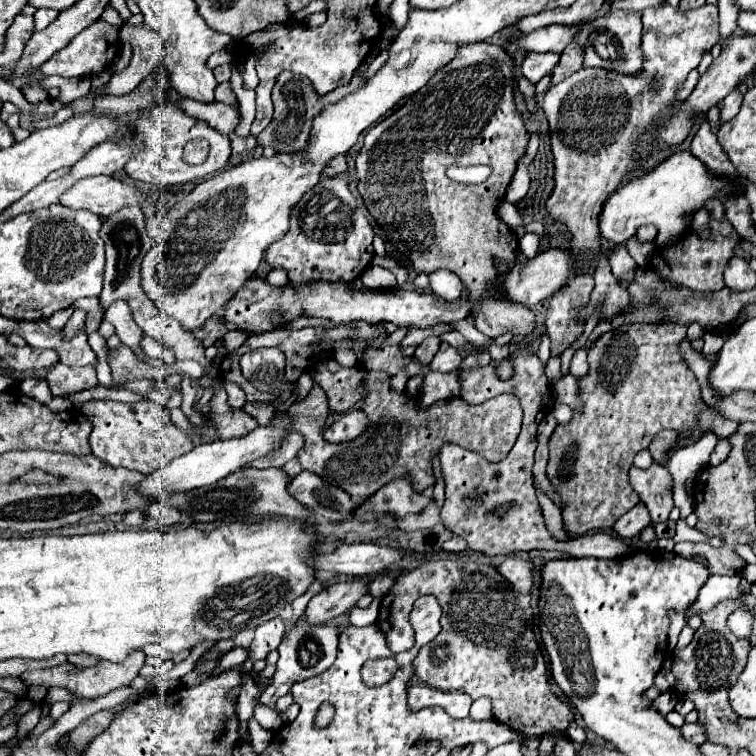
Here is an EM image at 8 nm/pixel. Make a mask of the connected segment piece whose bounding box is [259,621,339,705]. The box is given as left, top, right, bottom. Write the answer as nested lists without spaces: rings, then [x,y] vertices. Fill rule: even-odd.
[[[299,621],[289,633],[285,633],[281,645],[279,645],[279,661],[277,661],[277,671],[273,675],[273,681],[265,687],[261,693],[259,701],[267,705],[275,705],[275,701],[291,691],[291,687],[297,681],[309,679],[313,675],[319,675],[321,671],[329,669],[331,663],[335,661],[335,651],[337,651],[337,641],[339,641],[339,629],[335,625],[323,625],[323,627],[307,627],[307,623]]]

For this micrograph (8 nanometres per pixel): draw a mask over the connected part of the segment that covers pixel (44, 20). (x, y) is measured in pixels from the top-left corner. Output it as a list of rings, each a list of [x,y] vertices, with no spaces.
[[[37,9],[37,13],[35,13],[35,30],[43,30],[45,27],[49,27],[49,23],[55,21],[55,17],[59,17],[59,11]]]

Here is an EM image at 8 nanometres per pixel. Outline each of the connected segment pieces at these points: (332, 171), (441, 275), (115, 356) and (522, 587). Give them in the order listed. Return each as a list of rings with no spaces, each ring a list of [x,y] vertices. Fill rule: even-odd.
[[[337,155],[337,157],[333,157],[333,159],[329,161],[329,165],[327,165],[327,169],[325,169],[325,175],[327,175],[327,177],[333,177],[333,175],[339,175],[341,171],[345,171],[345,169],[347,169],[345,157],[343,157],[343,155]]]
[[[439,269],[439,271],[431,273],[429,279],[431,279],[431,289],[435,291],[437,297],[441,297],[445,301],[457,301],[461,297],[463,283],[455,273],[451,273],[447,269]]]
[[[121,347],[117,353],[113,353],[109,349],[109,361],[111,361],[111,369],[113,369],[113,385],[119,387],[125,379],[129,377],[151,377],[151,379],[161,379],[161,371],[157,369],[151,369],[147,365],[141,365],[135,361],[135,355],[129,347]]]
[[[515,555],[507,557],[499,567],[497,571],[513,585],[515,591],[519,593],[529,593],[531,589],[531,583],[533,583],[533,577],[531,577],[531,561],[525,561],[525,559],[519,559]]]

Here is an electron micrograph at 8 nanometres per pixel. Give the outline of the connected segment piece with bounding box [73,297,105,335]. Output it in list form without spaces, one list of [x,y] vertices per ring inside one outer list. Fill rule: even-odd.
[[[91,297],[91,299],[81,299],[73,305],[75,309],[83,309],[87,313],[87,319],[85,319],[85,333],[93,333],[99,329],[99,323],[103,321],[103,307],[101,307],[101,301],[99,297]]]

